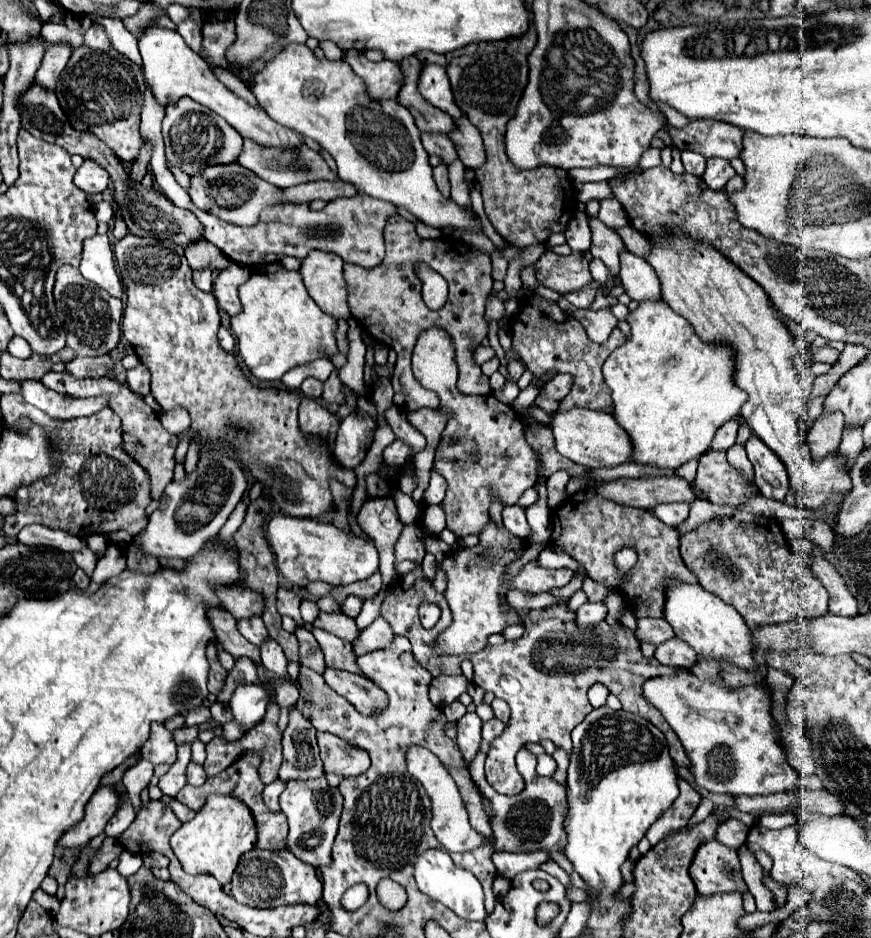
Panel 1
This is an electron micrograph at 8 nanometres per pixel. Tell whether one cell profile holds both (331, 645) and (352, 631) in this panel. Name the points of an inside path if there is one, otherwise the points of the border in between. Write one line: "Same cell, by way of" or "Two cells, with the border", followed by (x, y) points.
Two cells, with the border (315, 627), (327, 630), (338, 636), (338, 638), (352, 643)

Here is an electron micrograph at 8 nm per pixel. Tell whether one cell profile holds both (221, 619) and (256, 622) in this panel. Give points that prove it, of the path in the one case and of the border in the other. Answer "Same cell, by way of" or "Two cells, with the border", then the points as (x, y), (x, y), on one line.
Two cells, with the border (237, 621), (237, 629), (240, 631), (240, 634), (246, 640), (249, 640), (249, 643), (259, 647)

